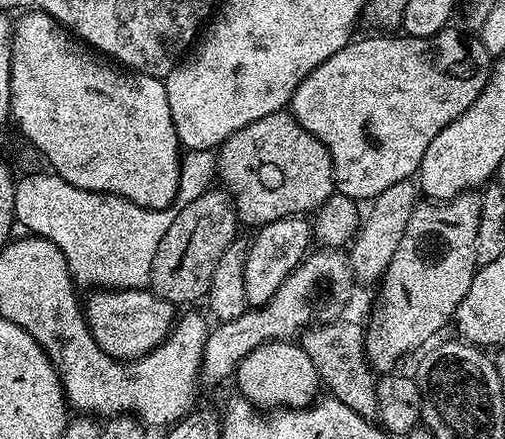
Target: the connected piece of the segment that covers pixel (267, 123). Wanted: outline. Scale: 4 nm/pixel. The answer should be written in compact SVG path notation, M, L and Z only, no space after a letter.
M287 111L265 115L265 119L257 119L257 123L249 123L249 127L241 127L241 131L225 138L217 150L217 177L220 182L223 180L222 188L235 206L236 218L250 227L268 225L286 217L314 214L336 192L329 151Z

